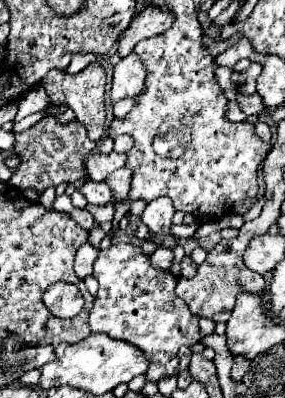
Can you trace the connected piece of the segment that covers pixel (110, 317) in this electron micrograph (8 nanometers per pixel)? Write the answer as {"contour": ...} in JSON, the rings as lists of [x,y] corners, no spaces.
{"contour":[[[123,242],[99,252],[93,264],[93,276],[99,282],[99,292],[89,314],[91,332],[105,332],[115,340],[131,342],[143,350],[149,362],[147,380],[159,382],[161,378],[175,376],[179,348],[193,346],[201,338],[199,318],[195,318],[195,314],[187,310],[187,304],[175,296],[177,278],[169,270],[155,270],[149,264],[149,256],[145,256],[139,246]]]}

